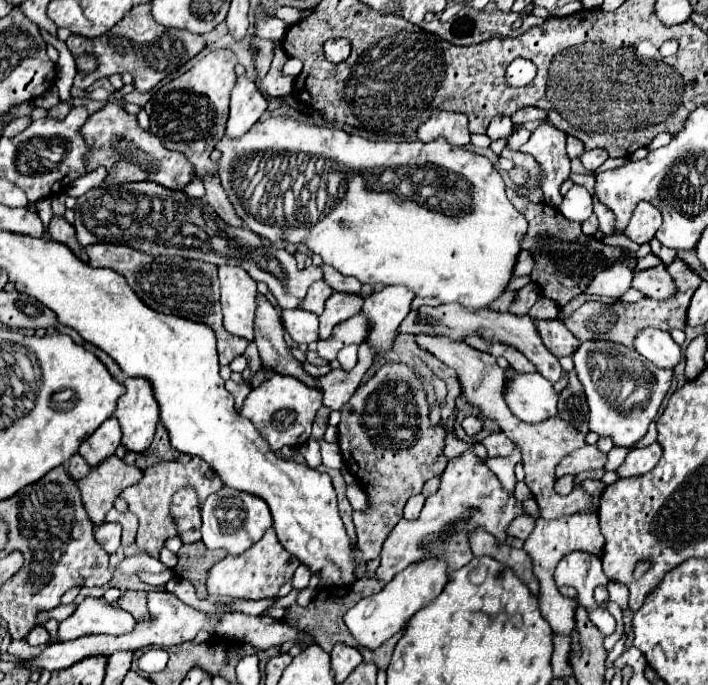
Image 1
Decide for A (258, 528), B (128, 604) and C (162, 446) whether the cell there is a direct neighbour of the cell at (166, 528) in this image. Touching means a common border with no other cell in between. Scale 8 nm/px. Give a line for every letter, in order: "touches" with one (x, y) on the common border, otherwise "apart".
A: touches (212, 493)
B: apart
C: touches (159, 462)

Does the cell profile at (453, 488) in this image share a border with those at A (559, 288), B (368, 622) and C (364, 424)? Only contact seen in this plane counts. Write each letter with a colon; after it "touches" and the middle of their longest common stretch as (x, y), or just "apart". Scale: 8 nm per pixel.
A: apart
B: touches (422, 560)
C: touches (388, 534)

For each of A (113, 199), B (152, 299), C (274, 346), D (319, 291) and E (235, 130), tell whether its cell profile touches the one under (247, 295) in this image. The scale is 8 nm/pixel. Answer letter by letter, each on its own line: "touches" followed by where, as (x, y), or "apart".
A: touches (242, 269)
B: touches (222, 312)
C: touches (254, 316)
D: apart
E: apart

